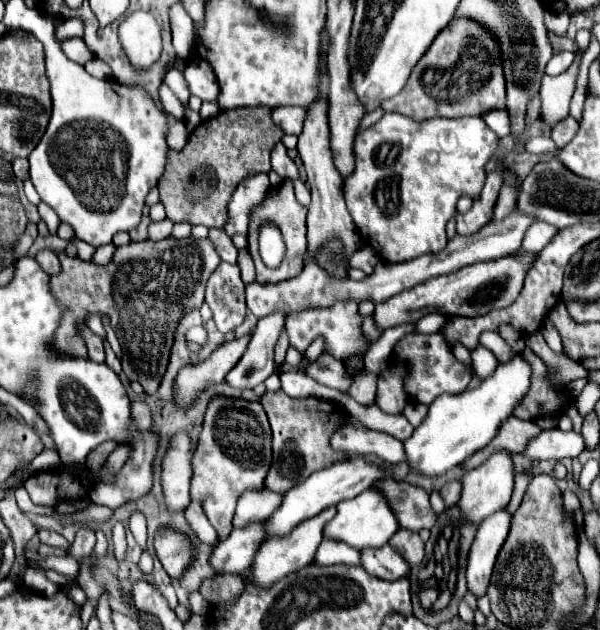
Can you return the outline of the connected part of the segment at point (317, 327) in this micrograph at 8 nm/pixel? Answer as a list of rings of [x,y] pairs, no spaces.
[[[337,302],[331,308],[315,308],[315,310],[305,310],[287,316],[287,332],[291,346],[295,346],[299,352],[305,352],[311,340],[321,334],[327,338],[327,348],[325,352],[333,354],[339,360],[349,358],[351,354],[357,354],[363,350],[363,338],[359,332],[361,326],[361,316],[357,314],[357,304],[355,302]]]

